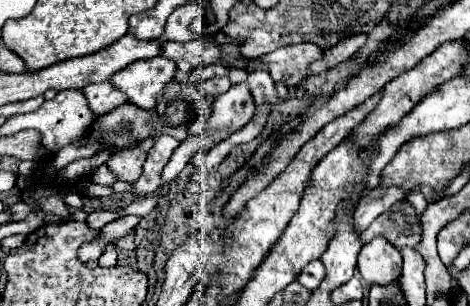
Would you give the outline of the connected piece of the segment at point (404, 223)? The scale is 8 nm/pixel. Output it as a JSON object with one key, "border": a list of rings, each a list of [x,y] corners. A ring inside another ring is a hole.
{"border":[[[399,201],[387,213],[379,215],[377,221],[361,233],[361,243],[365,245],[373,237],[387,237],[397,249],[415,247],[419,243],[419,217],[413,205],[409,201]]]}

